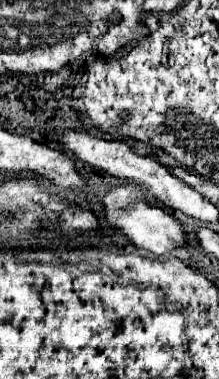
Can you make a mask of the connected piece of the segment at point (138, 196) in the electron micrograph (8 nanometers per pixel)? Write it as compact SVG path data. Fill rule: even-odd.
M118 186L108 190L104 196L104 206L106 206L106 212L104 212L106 222L110 226L126 234L138 248L144 248L156 256L168 256L174 248L180 248L182 244L188 242L186 232L182 230L182 224L176 218L172 218L168 212L146 204L144 190L138 186Z

